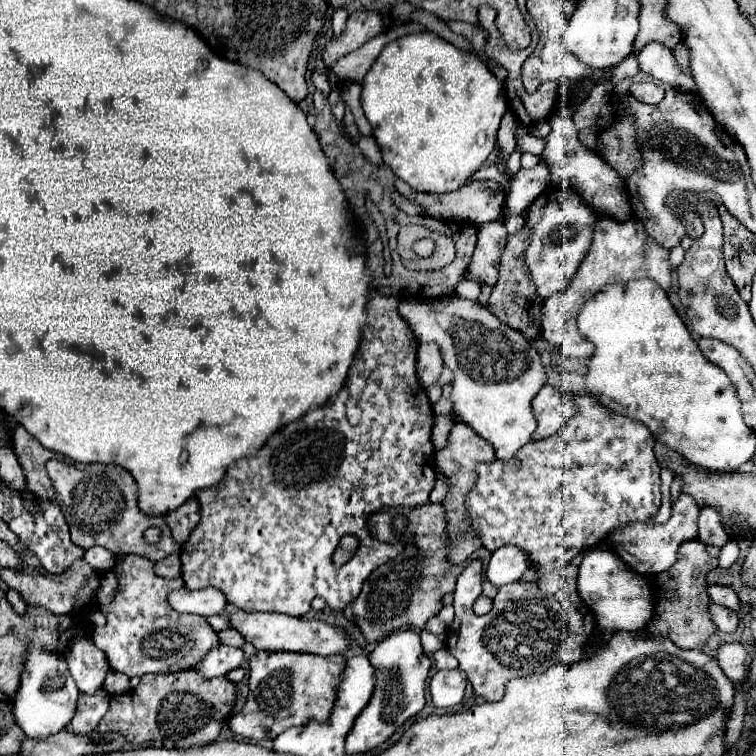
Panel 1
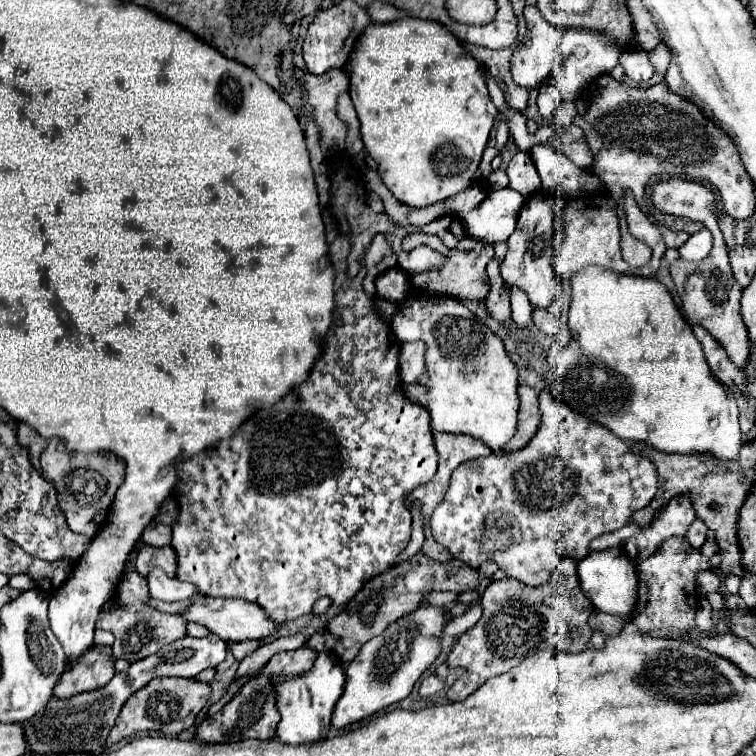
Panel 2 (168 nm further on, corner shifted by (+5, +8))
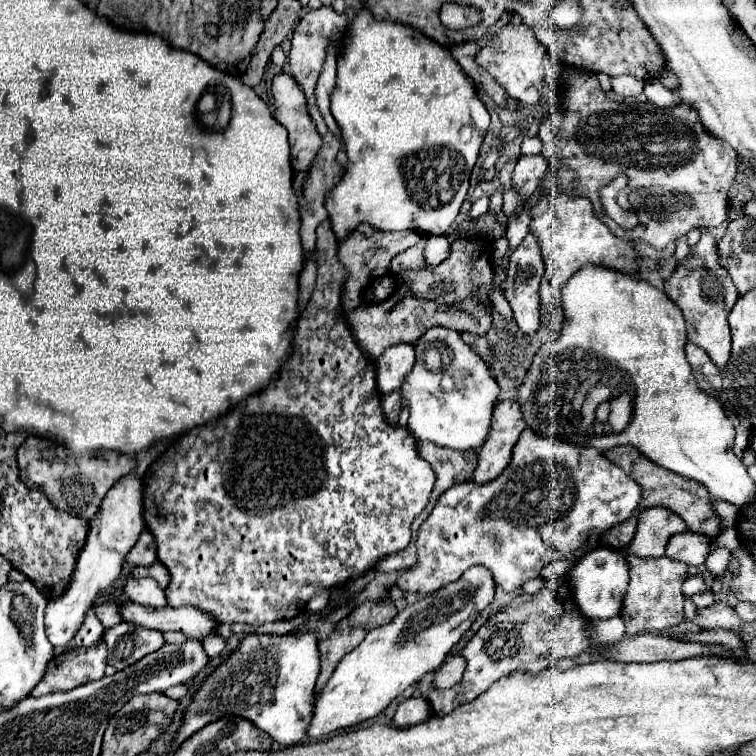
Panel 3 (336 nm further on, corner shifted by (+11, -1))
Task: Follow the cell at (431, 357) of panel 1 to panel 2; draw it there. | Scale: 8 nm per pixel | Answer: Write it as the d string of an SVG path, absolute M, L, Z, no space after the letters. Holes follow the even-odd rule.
M422 341L404 343L400 349L400 377L404 383L418 383L426 373L426 345Z

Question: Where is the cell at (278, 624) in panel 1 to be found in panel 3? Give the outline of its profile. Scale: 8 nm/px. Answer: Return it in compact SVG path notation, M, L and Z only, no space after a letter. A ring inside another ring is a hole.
M120 602L118 604L120 616L124 622L140 624L144 628L152 628L158 632L182 632L188 638L206 638L214 634L214 622L206 612L200 612L196 608L144 608L142 604L132 602Z

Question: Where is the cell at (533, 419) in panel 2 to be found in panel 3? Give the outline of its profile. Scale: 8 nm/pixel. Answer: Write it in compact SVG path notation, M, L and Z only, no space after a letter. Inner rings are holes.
M504 400L496 404L488 440L482 444L482 448L478 448L478 464L472 476L474 484L486 484L500 476L500 472L508 466L512 448L524 428L526 424L516 400Z

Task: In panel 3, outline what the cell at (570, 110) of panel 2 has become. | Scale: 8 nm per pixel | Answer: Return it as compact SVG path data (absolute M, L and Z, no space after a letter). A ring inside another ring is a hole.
M538 136L524 138L524 142L520 146L520 152L522 154L540 154L540 150L542 150L542 140Z

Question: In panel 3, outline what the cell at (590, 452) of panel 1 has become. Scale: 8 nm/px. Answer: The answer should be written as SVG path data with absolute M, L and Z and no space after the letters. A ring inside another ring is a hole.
M526 428L526 430L520 434L520 440L518 440L516 446L514 446L512 462L506 466L506 470L504 470L496 480L492 480L492 482L488 482L488 484L484 484L484 486L478 486L478 484L474 484L474 482L462 482L462 484L452 486L448 492L444 492L444 494L438 498L434 510L430 512L430 516L422 522L422 526L420 526L420 530L418 530L418 538L416 538L416 564L414 564L412 568L408 568L406 572L402 572L402 574L396 578L396 586L398 586L402 592L430 594L430 592L434 592L434 590L438 590L438 588L442 588L442 586L446 586L446 584L450 584L450 582L456 582L470 566L482 564L482 566L486 566L486 568L492 572L492 576L494 576L494 580L496 580L496 584L498 584L500 588L504 588L506 592L514 592L514 590L518 590L526 580L538 578L538 576L540 576L540 570L542 570L548 562L558 560L558 558L574 558L574 560L578 560L578 558L582 558L586 552L590 552L592 548L596 548L596 546L600 544L600 536L602 536L606 530L610 530L612 526L624 522L624 520L632 514L632 510L638 506L638 502L640 502L640 498L642 498L640 492L642 492L642 488L640 488L622 468L618 468L616 464L608 462L608 460L604 458L604 454L598 452L596 448L590 448L590 446L576 446L576 444L568 444L568 442L546 440L546 438L542 438L542 436L536 436L530 428Z

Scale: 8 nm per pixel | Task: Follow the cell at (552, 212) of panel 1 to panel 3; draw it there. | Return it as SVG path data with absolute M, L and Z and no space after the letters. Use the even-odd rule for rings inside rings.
M528 234L520 246L514 250L514 254L510 256L510 266L508 266L508 278L504 282L504 294L506 300L514 312L514 320L520 328L520 332L524 334L534 334L540 326L540 278L544 274L544 264L542 264L542 256L538 254L538 242L532 234Z

